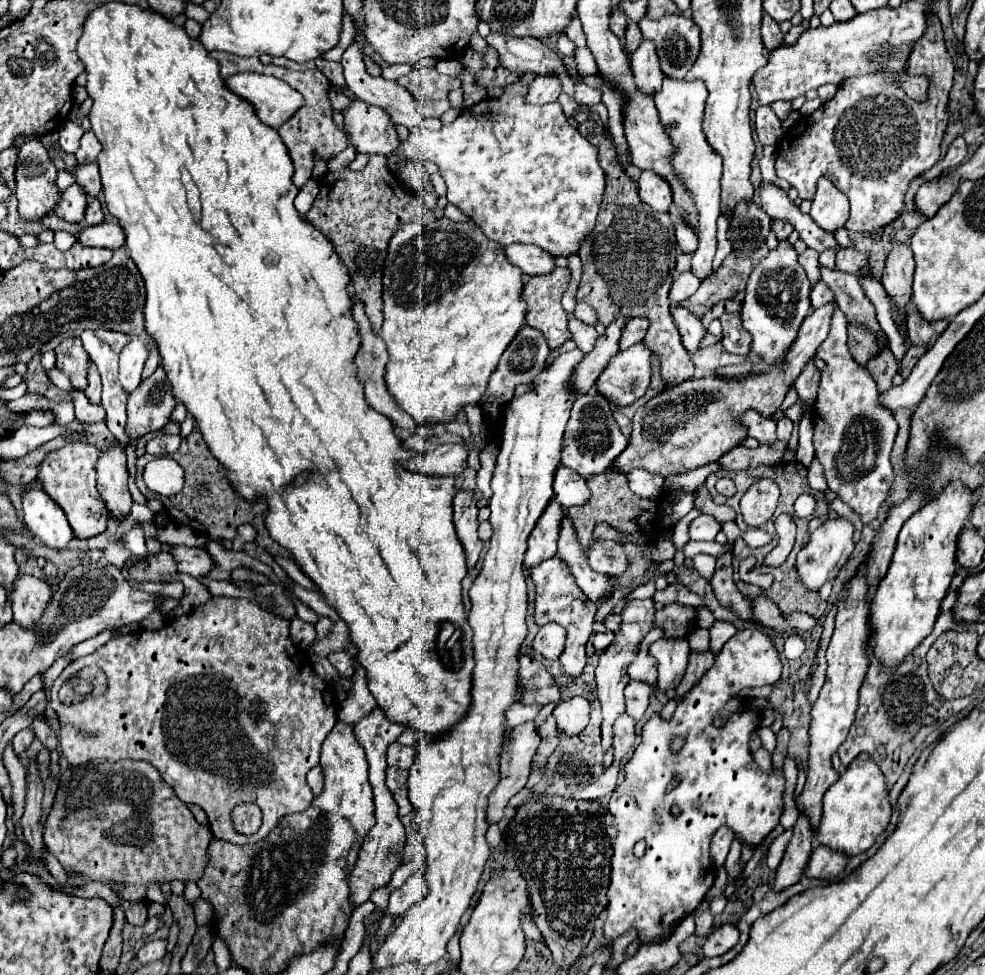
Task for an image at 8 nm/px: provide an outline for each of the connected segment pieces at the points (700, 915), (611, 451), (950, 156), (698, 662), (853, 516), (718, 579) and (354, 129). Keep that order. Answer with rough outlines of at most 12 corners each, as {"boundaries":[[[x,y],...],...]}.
{"boundaries":[[[703,901],[697,909],[695,935],[707,935],[713,927],[709,905]],[[601,393],[573,401],[563,465],[585,479],[627,447]],[[957,137],[947,155],[922,173],[927,181],[965,161],[967,143]],[[691,651],[683,681],[675,693],[685,695],[713,665],[713,651]],[[838,496],[831,506],[839,516],[848,519],[861,531],[863,523],[860,516]],[[731,553],[717,559],[711,587],[721,605],[753,619],[751,605],[733,583]],[[351,99],[343,117],[357,153],[391,155],[399,137],[387,111]]]}

